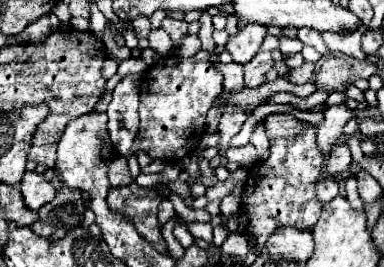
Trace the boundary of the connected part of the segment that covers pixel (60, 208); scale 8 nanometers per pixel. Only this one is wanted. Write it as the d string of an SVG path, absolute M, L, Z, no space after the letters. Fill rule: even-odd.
M61 185L55 199L49 201L49 205L43 205L37 215L39 219L31 225L31 229L37 235L43 235L47 239L57 241L59 227L65 227L65 233L79 227L83 221L85 205L83 205L83 191L81 189L69 189L67 185Z

